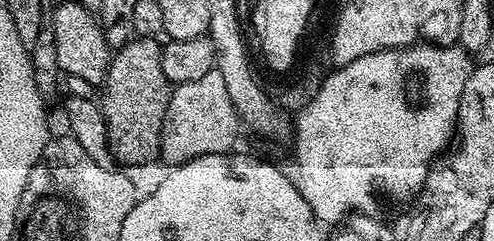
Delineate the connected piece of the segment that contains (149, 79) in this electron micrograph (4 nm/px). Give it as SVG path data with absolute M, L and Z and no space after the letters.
M138 36L114 51L107 77L101 83L101 112L109 132L114 159L124 167L143 166L160 157L163 125L173 84L161 69L163 46L158 37Z

